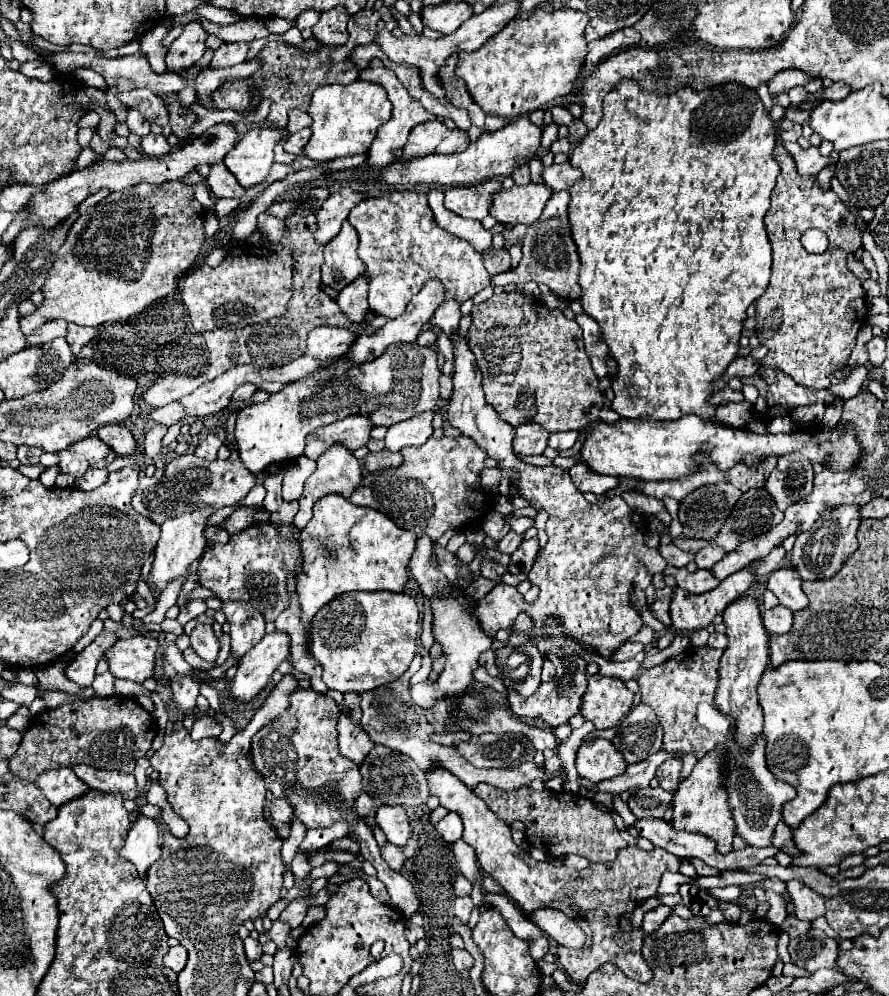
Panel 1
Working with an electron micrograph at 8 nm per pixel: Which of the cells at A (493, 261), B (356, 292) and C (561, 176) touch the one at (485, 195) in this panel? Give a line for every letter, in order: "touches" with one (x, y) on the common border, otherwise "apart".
A: apart
B: apart
C: apart

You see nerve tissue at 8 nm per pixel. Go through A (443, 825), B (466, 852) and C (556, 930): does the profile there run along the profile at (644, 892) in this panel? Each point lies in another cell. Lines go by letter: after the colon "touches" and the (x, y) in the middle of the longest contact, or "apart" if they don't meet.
A: touches (461, 820)
B: touches (474, 855)
C: touches (570, 947)

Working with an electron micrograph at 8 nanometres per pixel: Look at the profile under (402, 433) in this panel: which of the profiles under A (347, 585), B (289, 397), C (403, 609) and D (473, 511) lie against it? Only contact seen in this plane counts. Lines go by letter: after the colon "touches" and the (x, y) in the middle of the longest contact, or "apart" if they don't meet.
A: apart
B: touches (412, 416)
C: apart
D: touches (415, 446)

